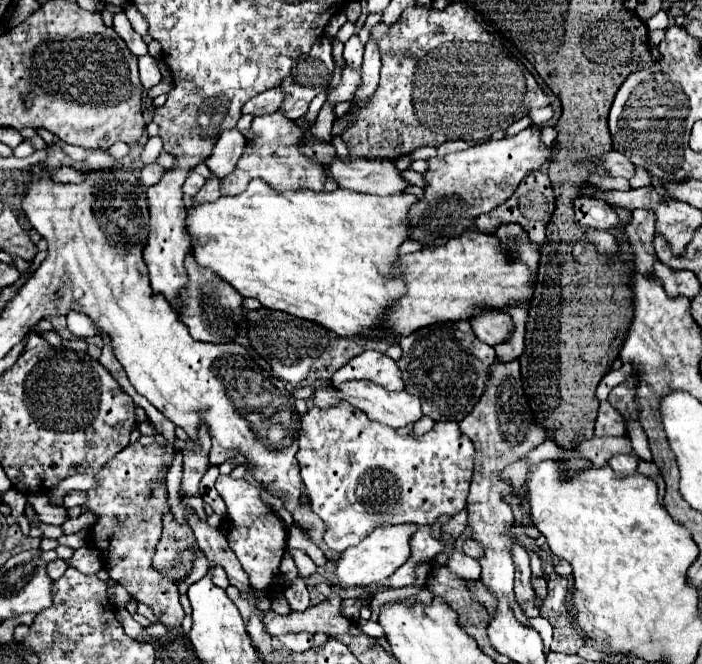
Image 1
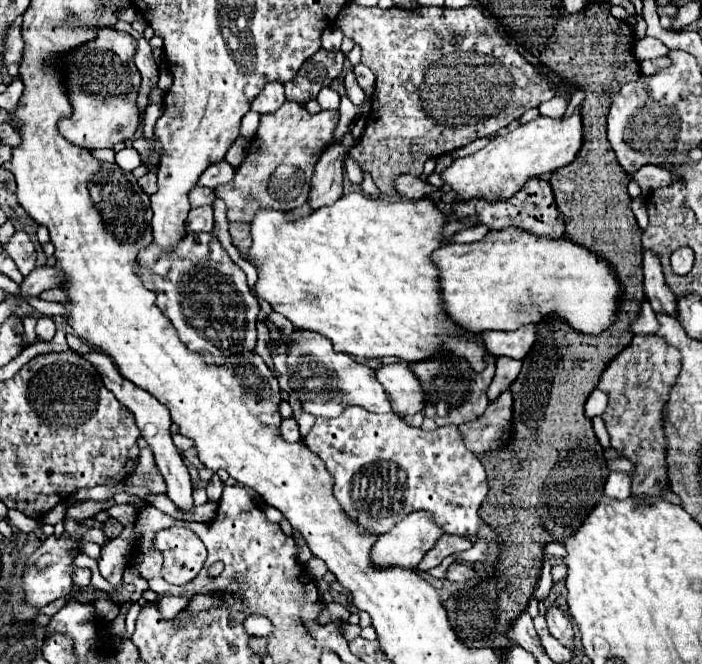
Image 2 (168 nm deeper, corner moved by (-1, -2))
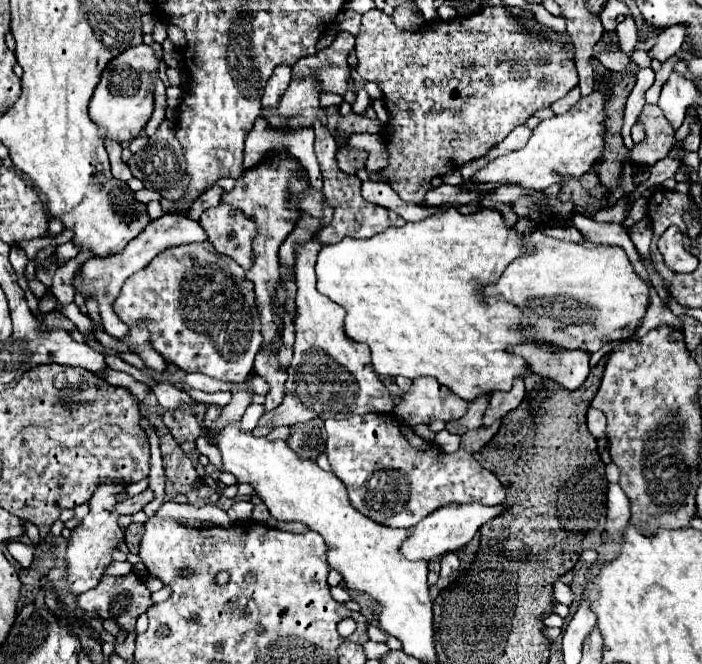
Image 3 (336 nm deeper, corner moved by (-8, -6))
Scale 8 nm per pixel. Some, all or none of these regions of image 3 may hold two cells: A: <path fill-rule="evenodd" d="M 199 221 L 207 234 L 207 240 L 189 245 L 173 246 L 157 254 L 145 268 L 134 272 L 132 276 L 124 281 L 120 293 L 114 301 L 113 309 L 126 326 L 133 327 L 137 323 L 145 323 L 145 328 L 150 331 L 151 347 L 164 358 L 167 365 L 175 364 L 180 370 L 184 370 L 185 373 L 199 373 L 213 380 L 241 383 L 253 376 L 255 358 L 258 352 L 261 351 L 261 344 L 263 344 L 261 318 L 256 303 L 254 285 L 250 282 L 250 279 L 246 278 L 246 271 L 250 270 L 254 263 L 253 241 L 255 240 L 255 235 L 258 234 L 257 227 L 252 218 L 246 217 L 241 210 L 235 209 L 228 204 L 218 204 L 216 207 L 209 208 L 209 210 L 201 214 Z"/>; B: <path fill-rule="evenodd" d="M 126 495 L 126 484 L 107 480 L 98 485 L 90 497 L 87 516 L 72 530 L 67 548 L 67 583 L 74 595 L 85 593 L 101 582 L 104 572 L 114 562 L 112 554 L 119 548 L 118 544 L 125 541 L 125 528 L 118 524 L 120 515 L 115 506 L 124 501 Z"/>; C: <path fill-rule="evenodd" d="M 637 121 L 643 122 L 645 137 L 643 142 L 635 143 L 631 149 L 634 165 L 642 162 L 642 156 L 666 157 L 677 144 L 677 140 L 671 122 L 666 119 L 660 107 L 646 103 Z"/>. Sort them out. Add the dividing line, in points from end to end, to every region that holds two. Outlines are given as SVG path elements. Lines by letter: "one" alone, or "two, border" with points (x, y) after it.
A: two, border (208, 239), (220, 253), (231, 257), (245, 271)
B: one
C: one

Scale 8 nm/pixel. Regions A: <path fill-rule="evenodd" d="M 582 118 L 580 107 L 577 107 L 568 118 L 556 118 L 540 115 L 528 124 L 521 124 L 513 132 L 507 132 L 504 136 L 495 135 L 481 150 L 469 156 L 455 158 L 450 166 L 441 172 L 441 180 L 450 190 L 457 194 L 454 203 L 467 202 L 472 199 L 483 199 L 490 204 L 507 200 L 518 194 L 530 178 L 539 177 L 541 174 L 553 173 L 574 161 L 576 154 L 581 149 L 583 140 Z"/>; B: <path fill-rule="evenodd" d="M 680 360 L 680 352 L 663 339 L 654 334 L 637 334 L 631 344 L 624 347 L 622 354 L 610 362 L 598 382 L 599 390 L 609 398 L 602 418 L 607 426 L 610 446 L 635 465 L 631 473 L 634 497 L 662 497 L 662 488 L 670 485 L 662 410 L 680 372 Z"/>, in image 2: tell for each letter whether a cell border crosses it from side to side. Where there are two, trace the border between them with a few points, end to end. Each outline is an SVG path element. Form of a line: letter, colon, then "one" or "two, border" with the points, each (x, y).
A: one
B: one

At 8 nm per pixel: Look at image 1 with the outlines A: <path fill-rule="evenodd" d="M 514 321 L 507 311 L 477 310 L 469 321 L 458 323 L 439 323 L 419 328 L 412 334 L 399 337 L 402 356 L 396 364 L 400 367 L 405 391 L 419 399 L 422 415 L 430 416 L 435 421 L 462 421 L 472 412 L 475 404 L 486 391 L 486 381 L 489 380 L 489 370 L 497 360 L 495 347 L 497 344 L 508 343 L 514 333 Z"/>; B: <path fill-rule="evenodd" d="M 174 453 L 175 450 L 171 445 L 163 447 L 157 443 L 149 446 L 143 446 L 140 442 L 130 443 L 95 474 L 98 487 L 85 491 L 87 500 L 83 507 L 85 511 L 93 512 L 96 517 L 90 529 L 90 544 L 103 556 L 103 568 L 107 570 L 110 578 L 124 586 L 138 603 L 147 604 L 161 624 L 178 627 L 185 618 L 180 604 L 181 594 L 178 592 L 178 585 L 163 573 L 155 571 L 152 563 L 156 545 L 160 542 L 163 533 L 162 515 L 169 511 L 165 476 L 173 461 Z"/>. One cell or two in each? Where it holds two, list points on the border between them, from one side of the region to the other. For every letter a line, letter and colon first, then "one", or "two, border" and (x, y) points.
A: two, border (469, 320), (475, 335), (494, 347)
B: one

